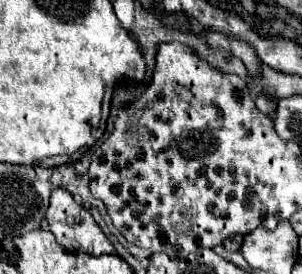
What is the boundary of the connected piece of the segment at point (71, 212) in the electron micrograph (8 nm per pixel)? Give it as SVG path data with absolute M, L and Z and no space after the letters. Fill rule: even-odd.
M59 187L51 193L51 203L47 209L47 221L49 221L49 229L55 235L57 243L67 251L85 251L85 253L95 255L95 257L99 257L103 253L115 253L115 247L105 237L101 227L95 223L93 215L85 207L81 207L67 189Z

